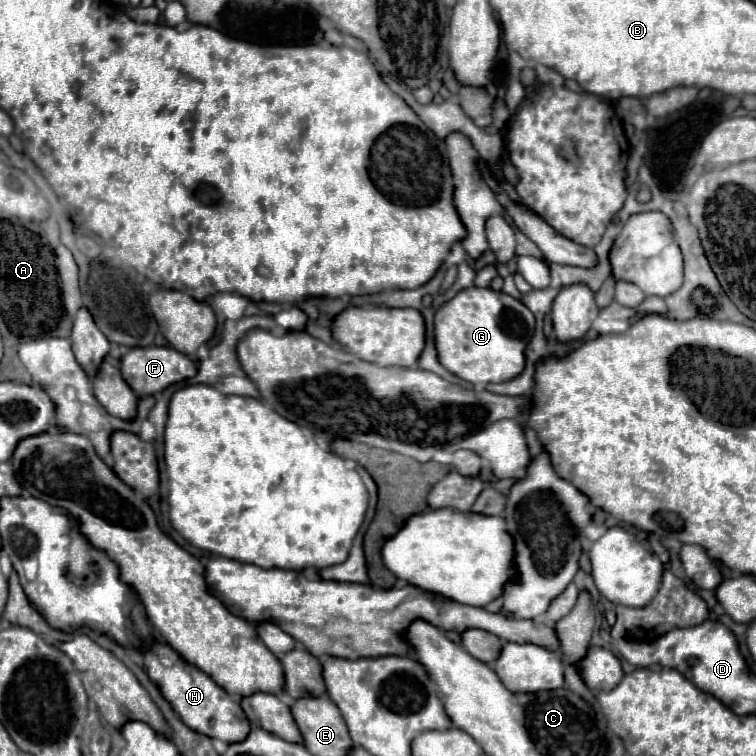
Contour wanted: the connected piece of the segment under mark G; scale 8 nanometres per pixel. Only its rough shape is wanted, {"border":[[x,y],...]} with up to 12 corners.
{"border":[[465,288],[433,320],[439,362],[471,384],[525,366],[535,316]]}

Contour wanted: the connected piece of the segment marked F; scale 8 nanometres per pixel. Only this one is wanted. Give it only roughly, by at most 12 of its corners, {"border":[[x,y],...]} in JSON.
{"border":[[165,346],[131,348],[121,374],[139,396],[189,380],[197,364]]}

